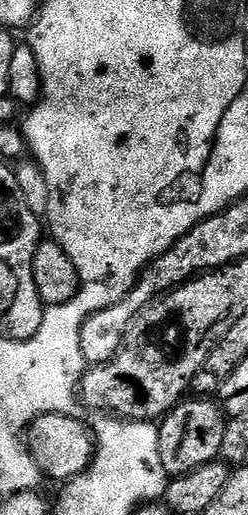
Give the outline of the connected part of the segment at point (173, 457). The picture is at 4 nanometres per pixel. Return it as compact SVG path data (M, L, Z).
M206 398L190 399L178 404L160 424L160 448L164 466L174 478L187 476L197 468L217 461L224 446L228 416L223 407Z

